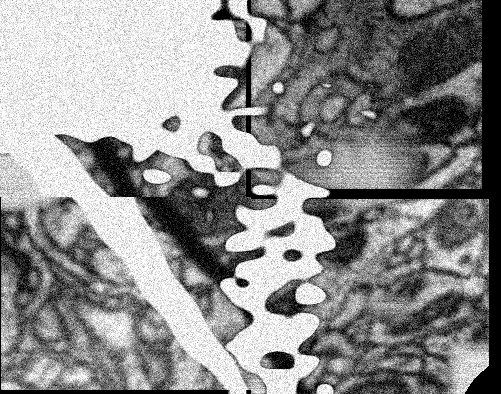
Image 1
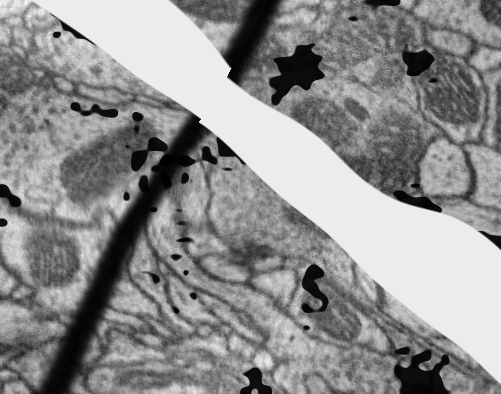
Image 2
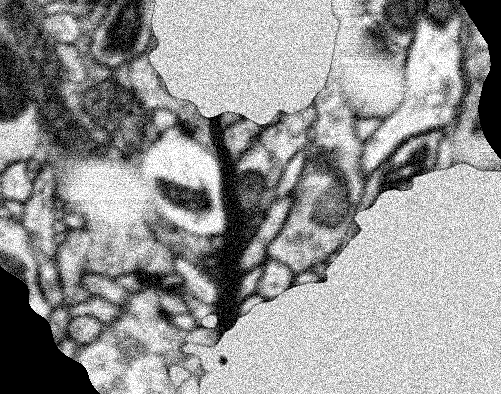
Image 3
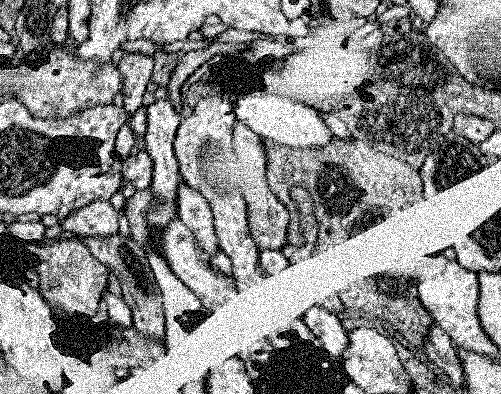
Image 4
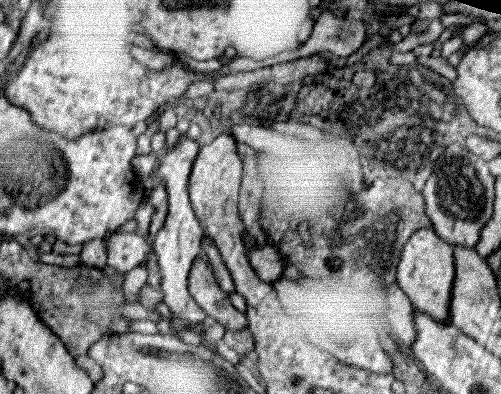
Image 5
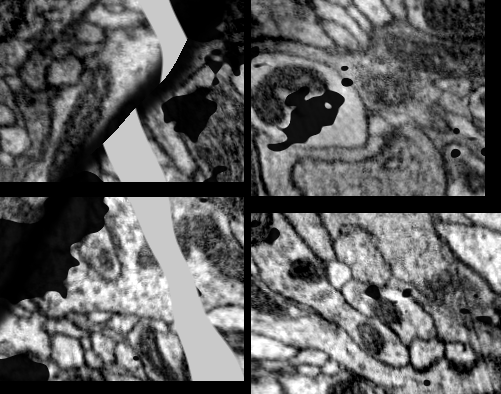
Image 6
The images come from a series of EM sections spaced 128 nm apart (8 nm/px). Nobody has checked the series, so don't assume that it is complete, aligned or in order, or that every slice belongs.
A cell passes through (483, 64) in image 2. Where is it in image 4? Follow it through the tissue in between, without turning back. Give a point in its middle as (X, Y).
(500, 146)

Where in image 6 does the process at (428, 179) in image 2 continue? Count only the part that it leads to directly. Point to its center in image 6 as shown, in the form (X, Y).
(490, 253)

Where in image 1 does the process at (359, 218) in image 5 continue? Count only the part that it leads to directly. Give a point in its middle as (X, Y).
(373, 43)

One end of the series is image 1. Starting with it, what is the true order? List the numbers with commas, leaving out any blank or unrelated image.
1, 6, 3, 4, 5, 2

